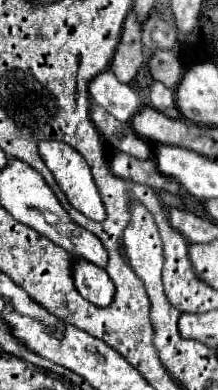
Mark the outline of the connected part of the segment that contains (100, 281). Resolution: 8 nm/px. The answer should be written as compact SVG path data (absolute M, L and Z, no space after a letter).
M73 258L71 266L71 276L77 292L95 306L109 306L115 294L115 284L111 282L105 268L85 262L83 258Z

